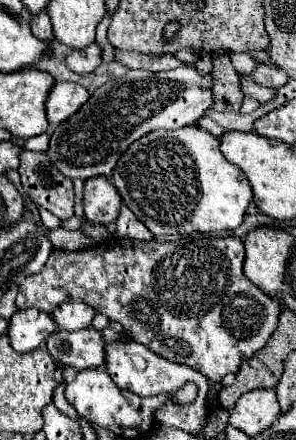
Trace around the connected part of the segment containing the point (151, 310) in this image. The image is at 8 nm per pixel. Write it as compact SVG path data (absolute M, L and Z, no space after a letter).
M114 237L100 241L90 249L54 249L44 269L20 283L16 307L36 307L44 313L52 313L60 303L84 301L92 305L96 313L106 315L110 321L118 321L132 341L146 345L164 359L200 371L208 377L210 383L216 383L222 381L224 375L236 373L242 361L260 351L278 325L280 303L262 293L252 281L244 277L242 261L244 243L238 237L204 237L178 243L134 241Z

